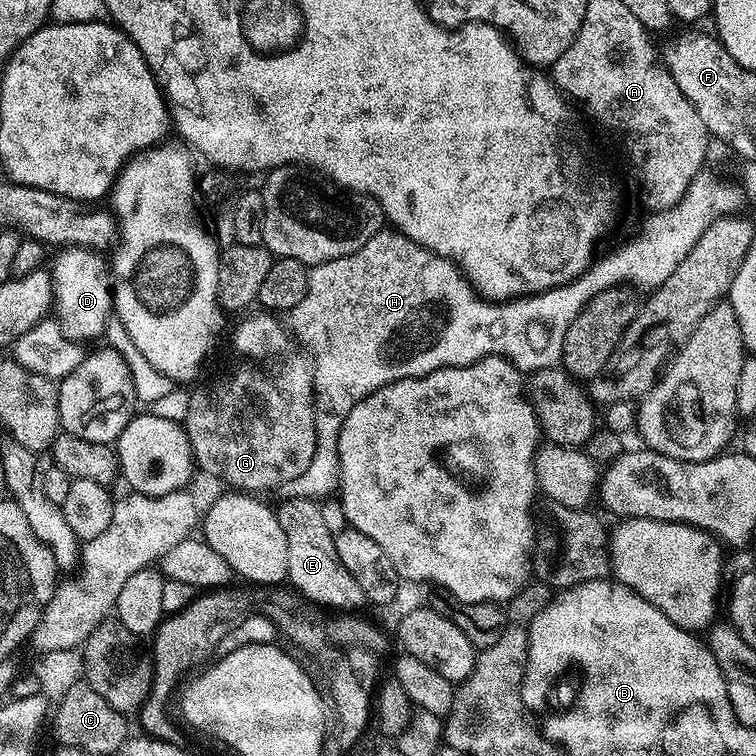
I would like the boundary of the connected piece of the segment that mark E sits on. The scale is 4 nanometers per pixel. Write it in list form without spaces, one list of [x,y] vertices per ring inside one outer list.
[[[284,498],[280,508],[275,509],[278,522],[286,534],[288,547],[287,583],[316,606],[328,610],[360,610],[366,601],[362,586],[354,582],[354,574],[342,566],[338,550],[334,550],[334,532],[328,529],[328,520],[324,517],[321,505],[314,500]]]

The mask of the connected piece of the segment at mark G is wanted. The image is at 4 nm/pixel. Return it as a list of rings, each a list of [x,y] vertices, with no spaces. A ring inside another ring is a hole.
[[[262,314],[264,316],[252,316],[249,320],[244,320],[236,328],[236,334],[232,338],[232,348],[236,351],[236,356],[240,361],[236,364],[236,369],[229,374],[225,380],[216,380],[209,388],[191,389],[190,392],[190,414],[186,421],[188,430],[188,441],[192,446],[192,456],[195,465],[208,476],[213,476],[216,480],[221,480],[224,484],[229,484],[229,489],[239,490],[244,494],[264,494],[271,488],[283,489],[294,478],[298,478],[310,466],[310,458],[314,458],[316,449],[316,397],[312,390],[312,361],[302,351],[299,344],[290,335],[287,327],[275,320],[272,314]]]

